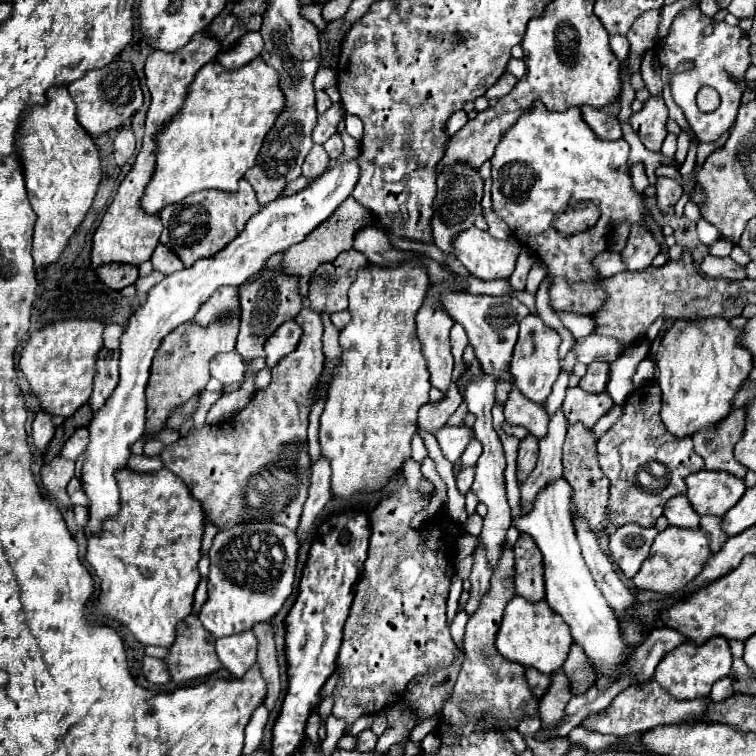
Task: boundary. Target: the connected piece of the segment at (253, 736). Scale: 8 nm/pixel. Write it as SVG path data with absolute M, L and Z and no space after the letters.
M261 705L261 707L253 713L253 717L251 717L251 721L249 721L247 729L245 729L243 755L251 755L251 753L257 749L257 745L259 745L261 739L263 739L263 729L265 729L267 719L269 719L269 711L267 711L265 705Z

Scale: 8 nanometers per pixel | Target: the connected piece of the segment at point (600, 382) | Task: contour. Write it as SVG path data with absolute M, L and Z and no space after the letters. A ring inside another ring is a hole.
M591 363L587 367L587 373L581 379L579 387L589 393L601 393L601 391L605 391L607 379L609 379L609 363Z

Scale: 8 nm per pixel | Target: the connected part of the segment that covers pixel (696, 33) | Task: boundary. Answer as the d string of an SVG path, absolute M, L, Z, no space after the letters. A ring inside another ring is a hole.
M689 7L677 13L677 17L671 23L669 35L661 41L659 49L657 49L657 59L661 65L665 65L671 75L669 75L669 87L671 87L671 95L675 99L675 103L683 109L691 129L695 131L697 139L701 143L713 143L717 141L735 121L737 117L737 109L741 105L741 81L745 81L745 71L751 65L751 53L749 53L751 41L747 39L747 33L743 33L739 27L731 27L725 21L717 23L711 17L703 15L699 11L699 7ZM707 25L713 25L713 33L711 35L703 35L703 29ZM681 61L693 61L695 67L691 71L677 71L677 65ZM703 85L711 85L719 91L721 95L721 105L719 109L715 109L713 113L703 113L699 111L696 103L697 91Z

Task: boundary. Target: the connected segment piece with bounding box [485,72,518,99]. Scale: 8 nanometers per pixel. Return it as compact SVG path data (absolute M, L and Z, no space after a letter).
M506 72L499 78L495 85L490 87L486 91L485 96L488 99L500 99L501 97L507 95L513 89L517 82L518 79L513 77L513 75L511 75L510 73Z

